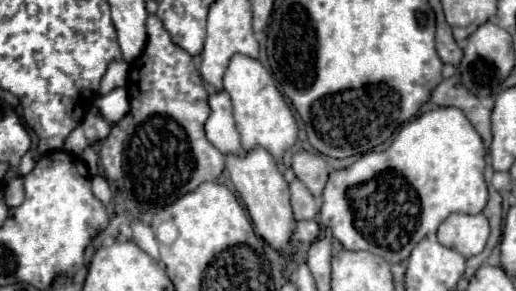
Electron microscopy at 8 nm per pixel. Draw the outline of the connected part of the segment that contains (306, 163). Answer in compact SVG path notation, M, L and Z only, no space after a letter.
M298 152L292 158L292 170L294 174L312 190L314 198L322 196L322 188L328 180L328 164L320 154L314 152Z

